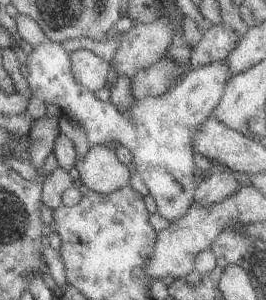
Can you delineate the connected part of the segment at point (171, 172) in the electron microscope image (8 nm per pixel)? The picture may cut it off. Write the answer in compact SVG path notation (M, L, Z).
M48 40L34 46L25 63L28 68L25 80L31 95L46 105L58 106L62 116L82 126L90 147L124 146L132 154L134 170L154 197L157 212L170 223L183 218L193 205L198 182L194 174L193 137L220 102L224 86L233 76L229 68L219 61L193 69L166 93L136 99L129 109L121 110L109 100L99 100L74 79L70 56L61 43Z

